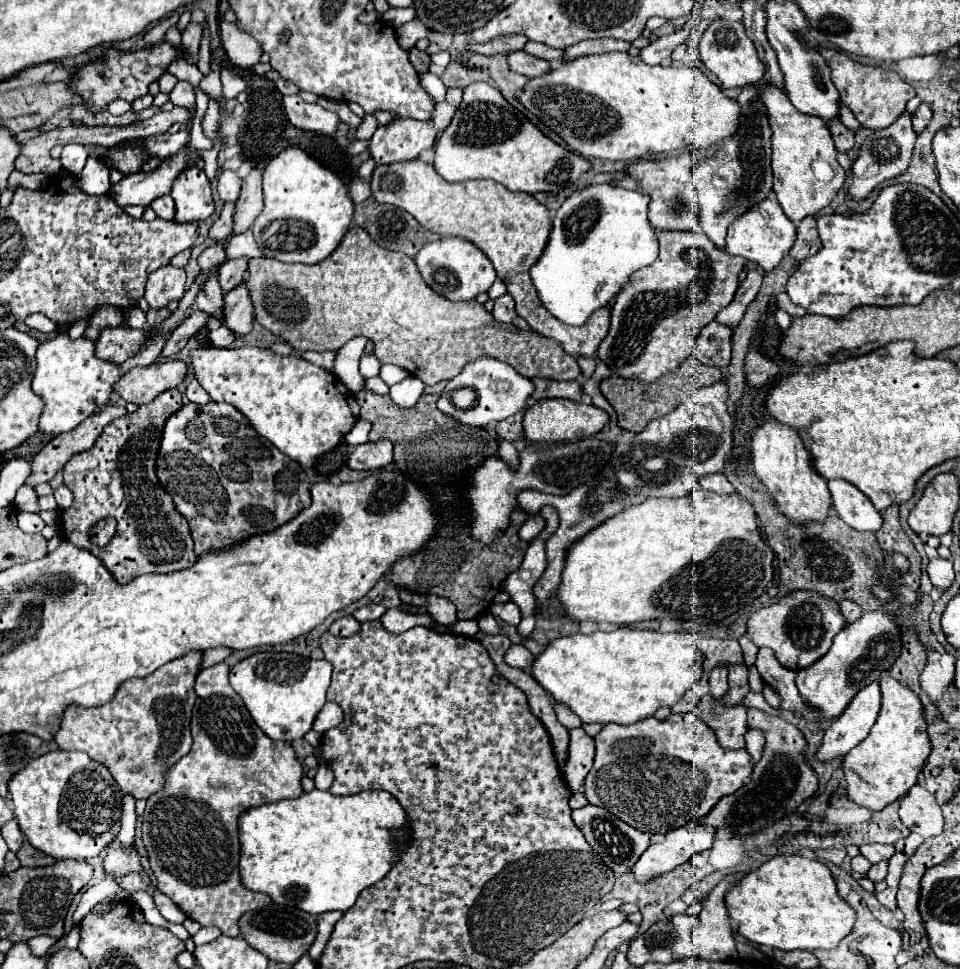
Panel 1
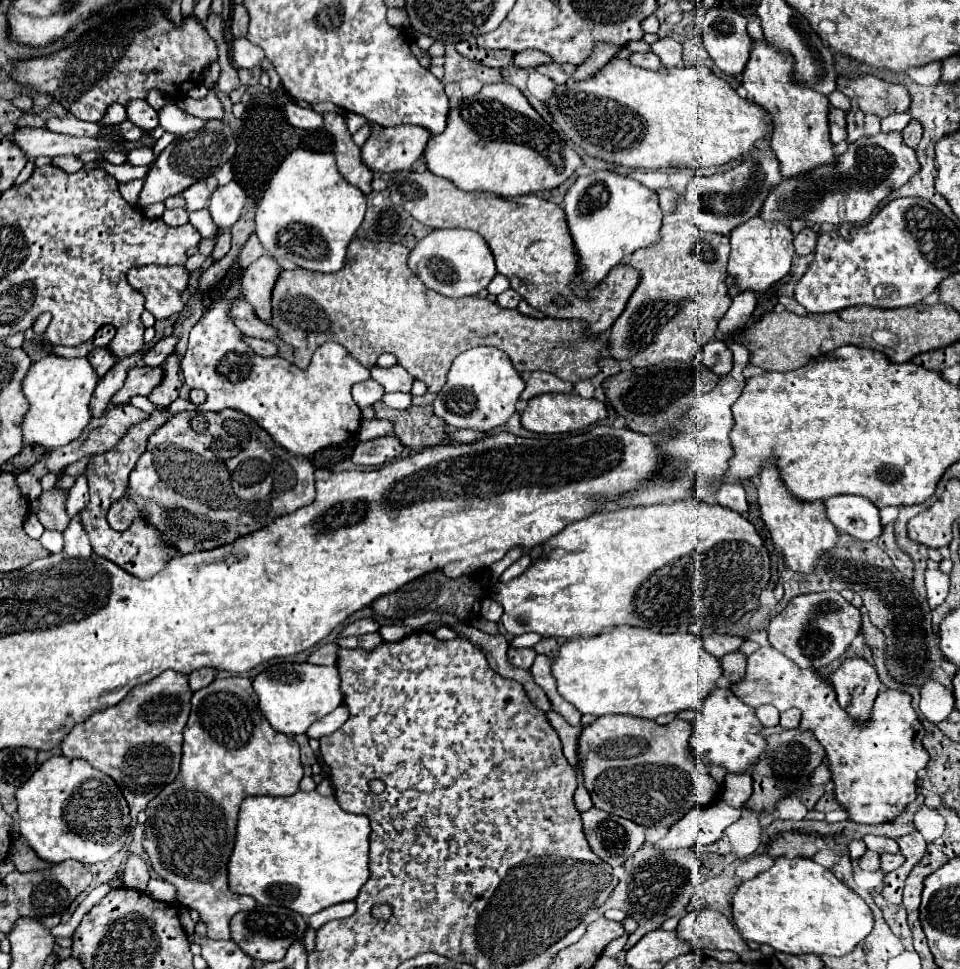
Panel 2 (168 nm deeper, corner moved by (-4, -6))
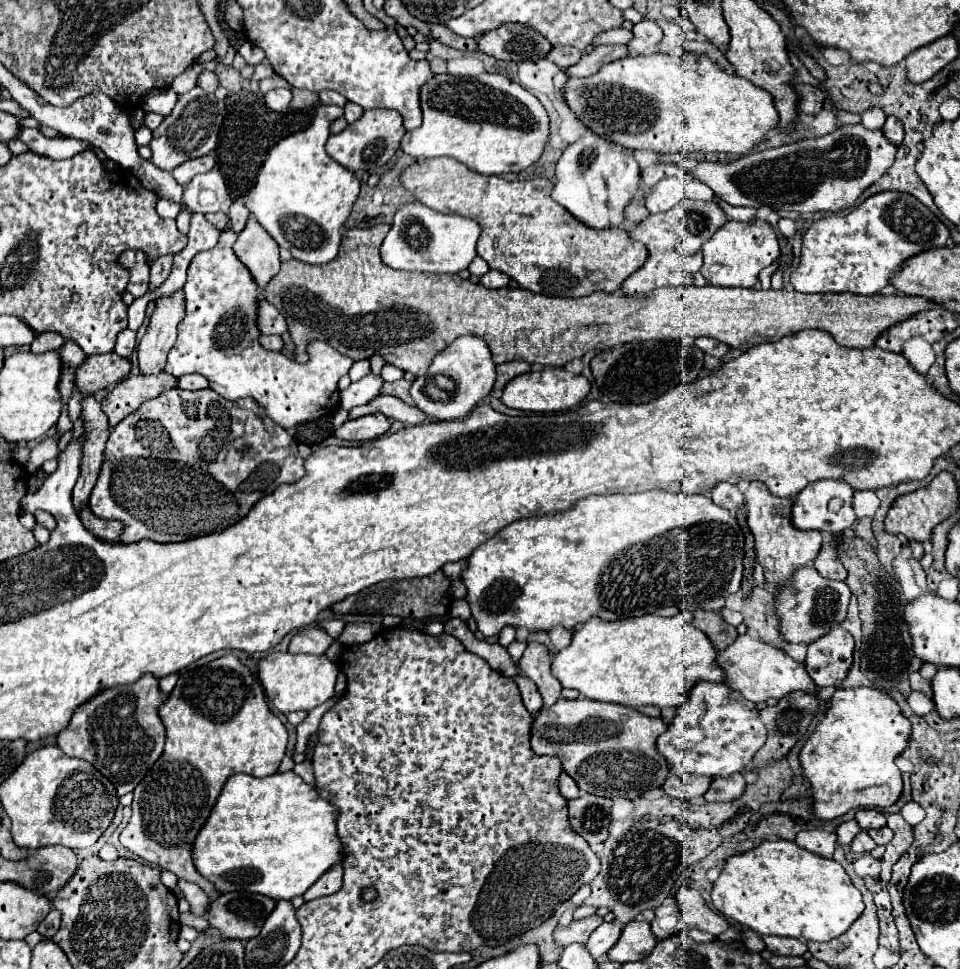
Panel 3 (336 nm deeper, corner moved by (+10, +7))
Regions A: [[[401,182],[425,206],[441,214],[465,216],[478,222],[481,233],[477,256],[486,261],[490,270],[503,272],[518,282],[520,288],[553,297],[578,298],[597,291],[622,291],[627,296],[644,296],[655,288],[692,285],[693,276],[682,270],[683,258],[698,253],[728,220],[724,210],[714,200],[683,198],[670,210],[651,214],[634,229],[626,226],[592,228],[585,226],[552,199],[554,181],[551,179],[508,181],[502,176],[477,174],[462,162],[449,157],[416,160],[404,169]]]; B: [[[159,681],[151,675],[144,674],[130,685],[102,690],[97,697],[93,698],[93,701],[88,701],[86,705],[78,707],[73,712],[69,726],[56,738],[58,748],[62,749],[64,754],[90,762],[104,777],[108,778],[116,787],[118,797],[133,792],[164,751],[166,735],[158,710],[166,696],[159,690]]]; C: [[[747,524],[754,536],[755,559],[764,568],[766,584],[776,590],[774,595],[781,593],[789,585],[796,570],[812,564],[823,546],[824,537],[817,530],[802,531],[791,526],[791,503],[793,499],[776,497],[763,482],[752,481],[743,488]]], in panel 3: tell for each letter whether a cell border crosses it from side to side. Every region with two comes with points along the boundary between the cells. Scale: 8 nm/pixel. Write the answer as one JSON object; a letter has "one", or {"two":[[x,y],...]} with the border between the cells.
{"A":{"two":[[628,229],[628,233],[645,246],[647,258],[621,284],[618,288],[619,290]]},"B":"one","C":"one"}

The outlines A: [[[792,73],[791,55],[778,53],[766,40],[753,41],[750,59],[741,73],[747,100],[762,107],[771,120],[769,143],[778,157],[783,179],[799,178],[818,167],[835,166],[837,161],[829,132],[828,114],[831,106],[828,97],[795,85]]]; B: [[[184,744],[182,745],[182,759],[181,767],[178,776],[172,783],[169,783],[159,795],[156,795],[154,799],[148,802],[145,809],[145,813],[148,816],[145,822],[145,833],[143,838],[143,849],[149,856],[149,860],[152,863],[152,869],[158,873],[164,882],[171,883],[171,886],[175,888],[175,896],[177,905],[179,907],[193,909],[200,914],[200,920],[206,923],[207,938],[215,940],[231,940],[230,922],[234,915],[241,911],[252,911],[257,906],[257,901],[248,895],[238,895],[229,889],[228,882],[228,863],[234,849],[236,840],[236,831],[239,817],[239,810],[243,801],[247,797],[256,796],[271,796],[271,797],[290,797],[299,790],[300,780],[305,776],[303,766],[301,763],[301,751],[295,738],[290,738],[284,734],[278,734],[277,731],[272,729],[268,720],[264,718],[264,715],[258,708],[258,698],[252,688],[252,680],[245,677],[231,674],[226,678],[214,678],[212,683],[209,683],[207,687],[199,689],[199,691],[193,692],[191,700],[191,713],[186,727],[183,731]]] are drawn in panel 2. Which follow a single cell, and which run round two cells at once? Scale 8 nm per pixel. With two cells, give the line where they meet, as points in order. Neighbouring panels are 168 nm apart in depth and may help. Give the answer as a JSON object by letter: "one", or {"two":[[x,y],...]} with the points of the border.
{"A":"one","B":"one"}

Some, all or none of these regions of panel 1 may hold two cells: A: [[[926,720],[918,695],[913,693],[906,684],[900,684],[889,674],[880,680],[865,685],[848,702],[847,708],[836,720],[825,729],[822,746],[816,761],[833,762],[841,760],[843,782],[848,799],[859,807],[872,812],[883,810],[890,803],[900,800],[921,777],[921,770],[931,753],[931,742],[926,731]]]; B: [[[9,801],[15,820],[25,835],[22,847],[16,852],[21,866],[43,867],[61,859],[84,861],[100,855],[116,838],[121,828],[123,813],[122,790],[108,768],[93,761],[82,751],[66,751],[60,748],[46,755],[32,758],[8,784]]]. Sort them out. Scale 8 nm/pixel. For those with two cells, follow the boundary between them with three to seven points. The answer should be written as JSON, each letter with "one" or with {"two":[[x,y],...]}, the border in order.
{"A":{"two":[[879,680],[880,707],[877,717],[867,735],[850,748],[842,759]]},"B":{"two":[[25,840],[40,852],[57,859]]}}

